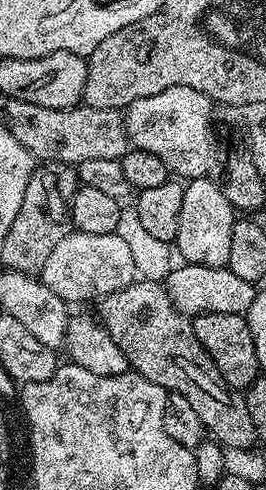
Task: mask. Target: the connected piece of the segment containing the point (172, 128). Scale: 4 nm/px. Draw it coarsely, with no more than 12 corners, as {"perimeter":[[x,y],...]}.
{"perimeter":[[184,85],[124,111],[129,146],[167,172],[209,176],[207,95]]}

